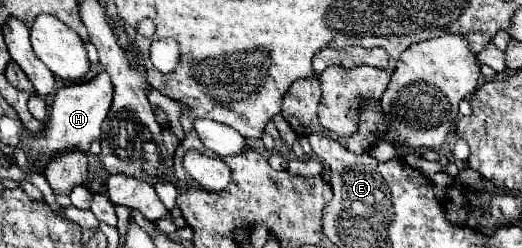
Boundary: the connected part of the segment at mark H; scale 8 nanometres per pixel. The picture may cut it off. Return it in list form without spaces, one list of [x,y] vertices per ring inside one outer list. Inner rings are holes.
[[[99,73],[99,77],[95,77],[89,83],[73,83],[61,87],[53,97],[53,105],[49,113],[51,121],[47,123],[45,131],[29,143],[29,161],[43,169],[51,161],[51,157],[63,151],[75,149],[87,153],[91,141],[101,137],[101,123],[107,117],[111,99],[113,99],[113,85],[107,73]]]

